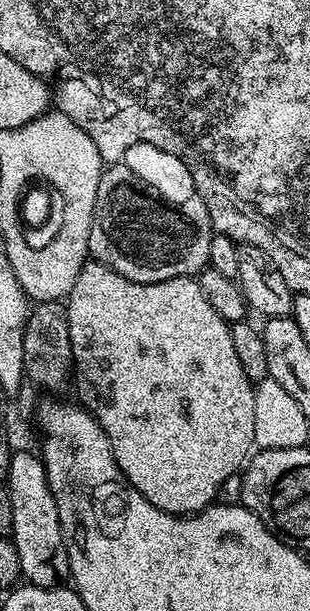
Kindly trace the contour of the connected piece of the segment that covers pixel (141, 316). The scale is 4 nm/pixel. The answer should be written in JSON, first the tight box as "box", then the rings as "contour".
{"box":[67,261,255,515],"contour":[[[96,261],[85,262],[79,277],[75,277],[75,285],[71,285],[71,293],[67,297],[67,310],[71,329],[73,371],[75,383],[77,379],[77,395],[81,398],[78,399],[80,406],[84,407],[103,429],[115,461],[125,474],[125,482],[143,497],[147,497],[151,505],[172,515],[195,515],[205,510],[220,496],[217,494],[220,493],[221,486],[244,468],[255,447],[255,384],[249,380],[247,373],[243,373],[243,365],[239,365],[239,357],[235,354],[235,344],[231,341],[229,332],[230,324],[225,322],[222,315],[215,313],[215,309],[211,309],[211,301],[203,297],[203,289],[197,284],[196,278],[182,277],[158,283],[136,283]]]}

